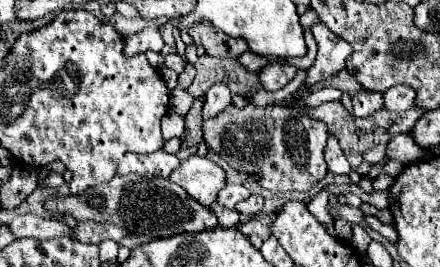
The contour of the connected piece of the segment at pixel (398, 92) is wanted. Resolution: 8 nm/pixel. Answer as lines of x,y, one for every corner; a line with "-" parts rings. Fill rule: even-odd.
395,85
383,93
383,107
391,113
407,111
413,107
413,99
415,99
415,93
409,87

